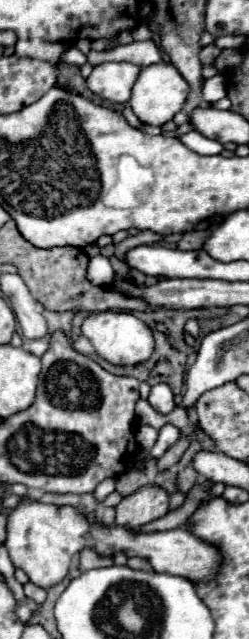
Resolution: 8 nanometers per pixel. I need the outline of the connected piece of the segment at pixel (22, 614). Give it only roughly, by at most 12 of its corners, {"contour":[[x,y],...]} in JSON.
{"contour":[[34,600],[16,602],[18,618],[28,622],[38,610]]}

